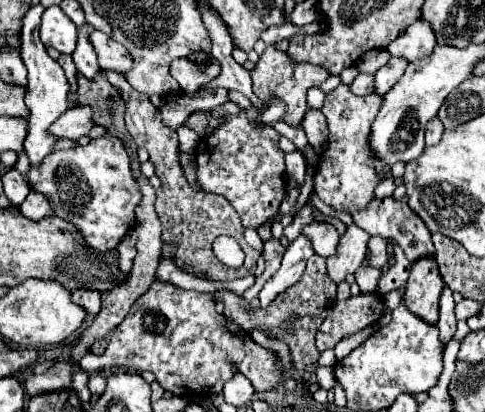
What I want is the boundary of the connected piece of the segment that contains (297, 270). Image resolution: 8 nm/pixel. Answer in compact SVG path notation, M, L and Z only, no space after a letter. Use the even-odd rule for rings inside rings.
M301 233L285 251L281 269L265 283L265 287L259 293L261 307L267 307L279 293L283 293L287 287L295 285L297 279L303 275L307 259L311 259L315 251L311 251L311 243L307 243L307 237Z

